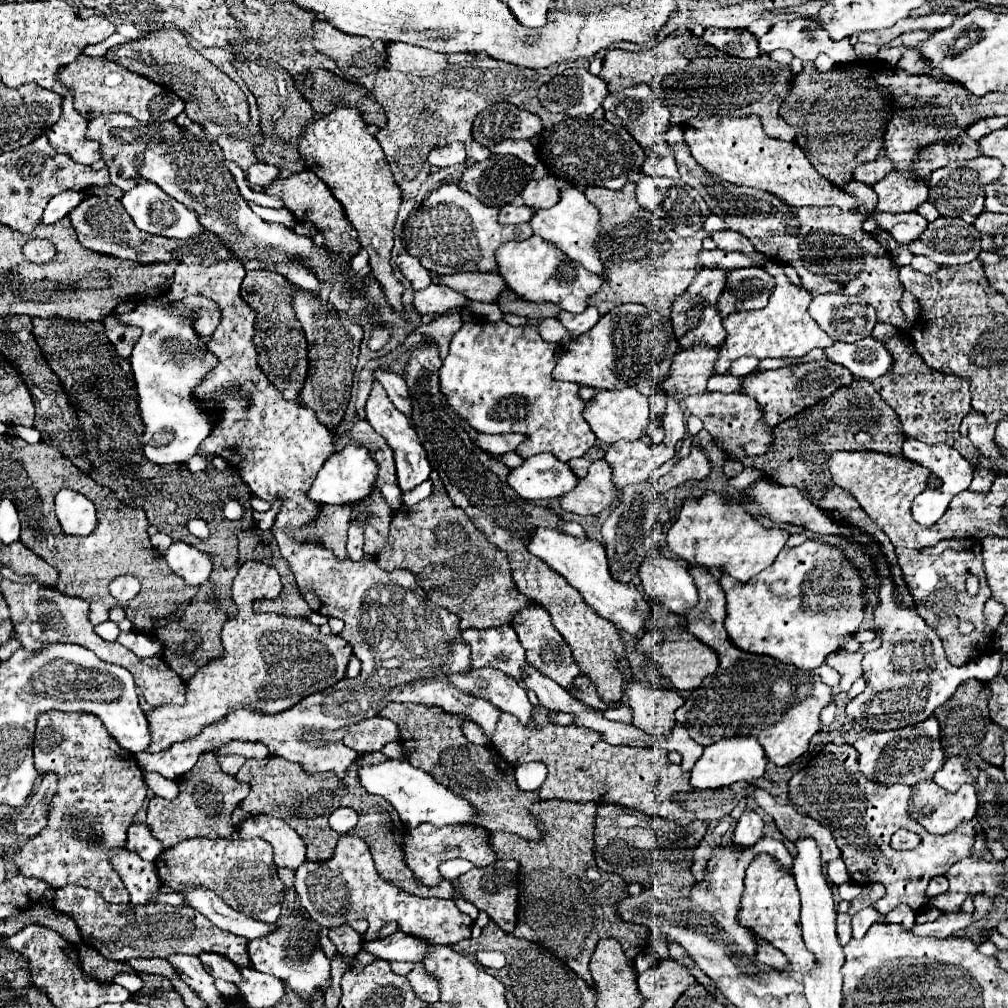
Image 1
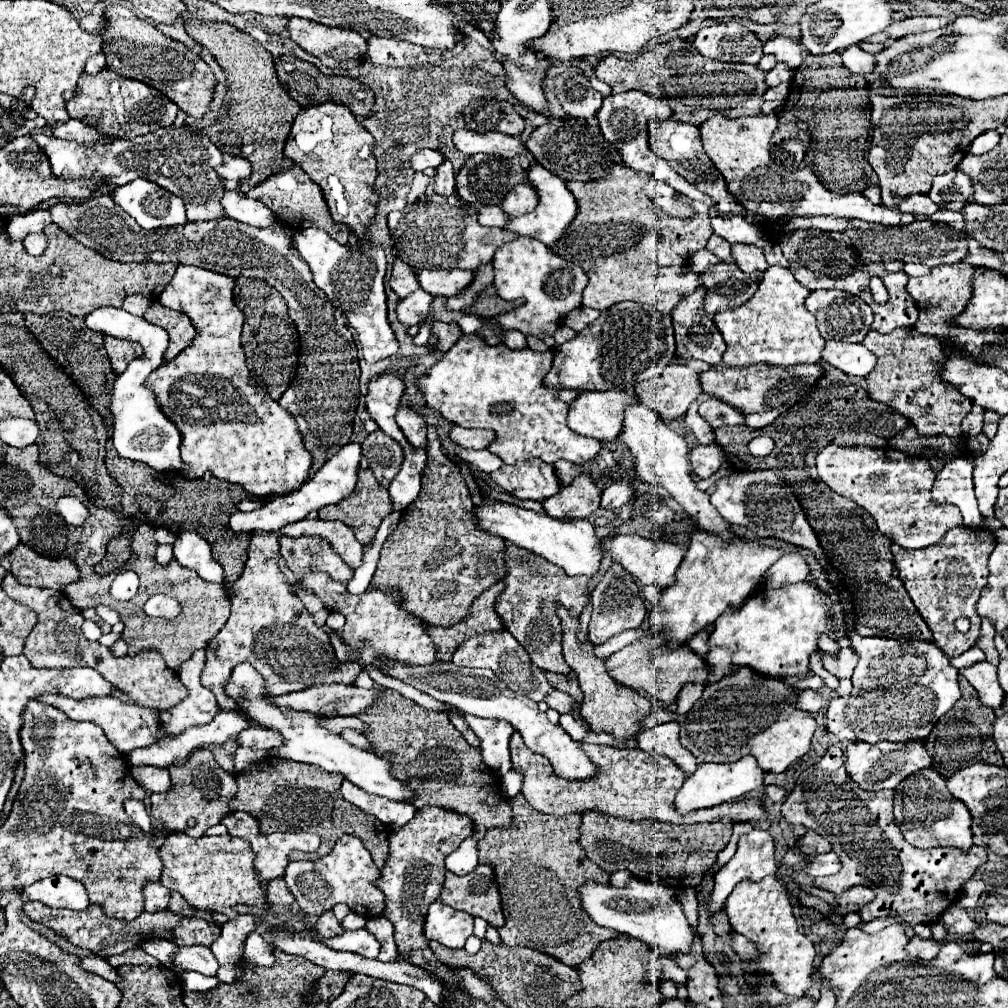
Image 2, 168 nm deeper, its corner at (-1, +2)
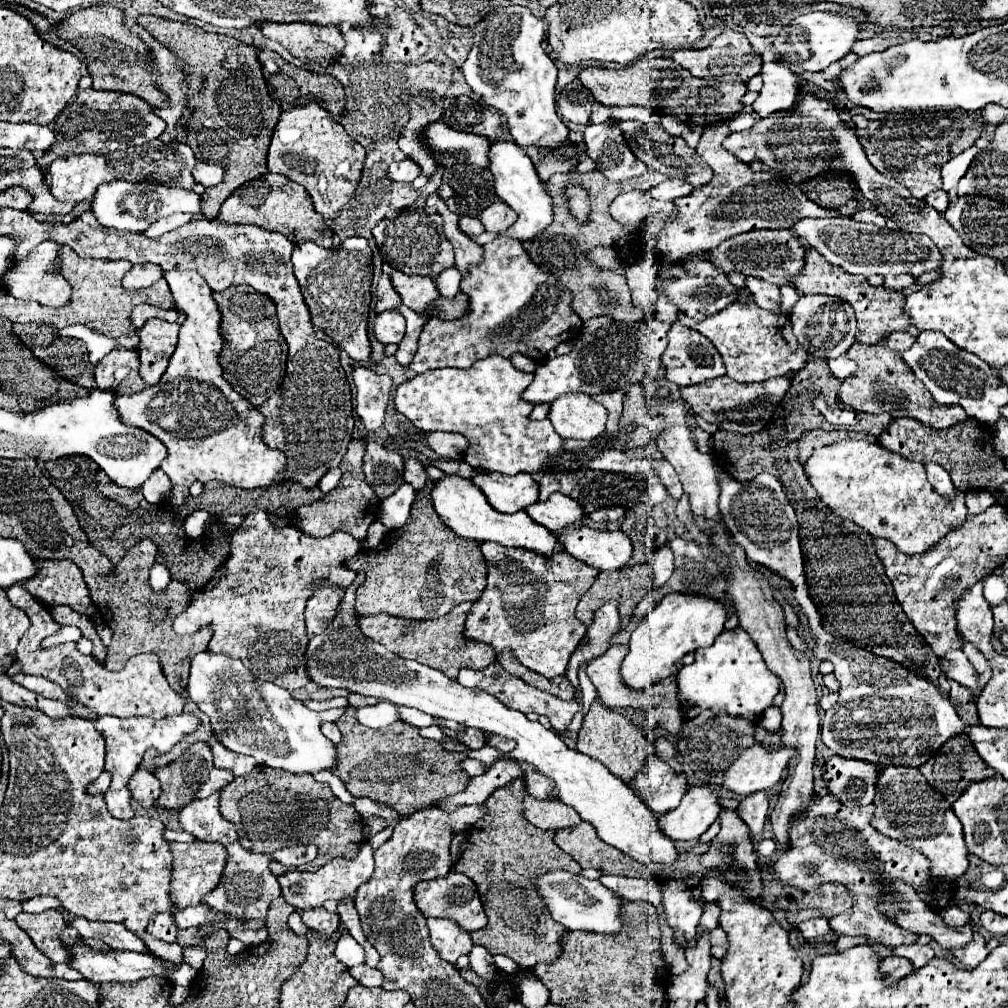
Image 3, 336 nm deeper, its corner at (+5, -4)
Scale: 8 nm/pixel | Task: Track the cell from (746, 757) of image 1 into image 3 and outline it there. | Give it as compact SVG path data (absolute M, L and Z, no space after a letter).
M710 786L688 788L680 806L658 818L660 830L670 840L698 840L720 814L716 792Z

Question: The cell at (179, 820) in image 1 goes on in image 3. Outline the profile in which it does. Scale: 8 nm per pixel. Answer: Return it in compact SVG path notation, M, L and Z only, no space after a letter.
M196 742L186 748L178 760L156 768L154 776L160 780L162 786L162 794L156 806L166 810L184 808L188 802L192 802L194 792L206 780L212 766L214 764L210 746L204 742Z

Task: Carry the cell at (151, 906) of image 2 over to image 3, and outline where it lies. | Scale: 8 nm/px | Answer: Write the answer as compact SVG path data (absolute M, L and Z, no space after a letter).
M170 912L154 914L146 930L148 930L148 934L152 934L152 936L158 938L158 940L176 942L176 932L178 932L178 928L174 926L174 920L172 920L172 914L170 914Z

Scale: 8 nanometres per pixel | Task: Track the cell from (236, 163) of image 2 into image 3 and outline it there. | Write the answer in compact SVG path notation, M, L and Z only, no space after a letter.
M196 162L196 166L192 168L194 180L206 188L216 186L222 182L224 176L224 168L218 164L206 164L206 162Z

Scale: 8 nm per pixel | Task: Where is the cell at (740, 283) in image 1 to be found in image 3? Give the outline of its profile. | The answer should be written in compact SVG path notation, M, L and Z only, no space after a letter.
M690 258L688 262L674 262L670 268L656 278L656 290L664 292L666 298L678 306L678 310L694 320L704 320L718 314L726 306L738 300L738 288L728 282L728 276L718 272L710 262Z

